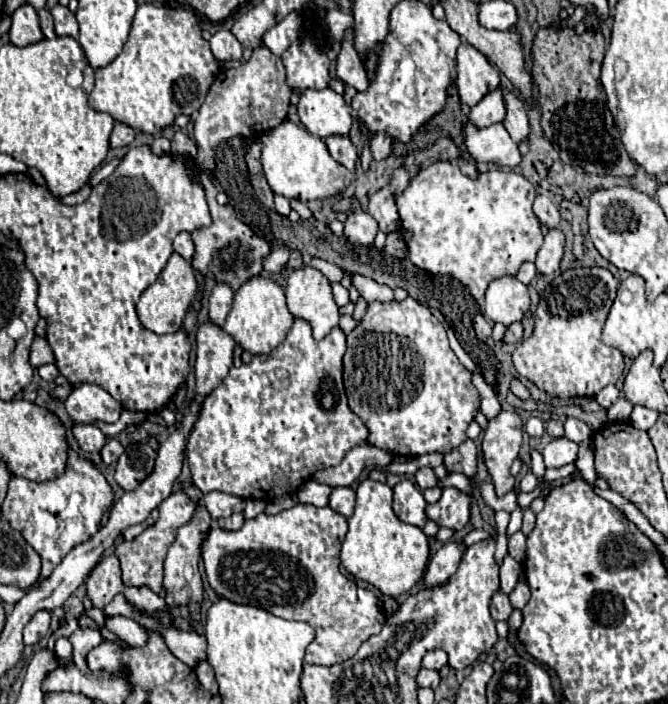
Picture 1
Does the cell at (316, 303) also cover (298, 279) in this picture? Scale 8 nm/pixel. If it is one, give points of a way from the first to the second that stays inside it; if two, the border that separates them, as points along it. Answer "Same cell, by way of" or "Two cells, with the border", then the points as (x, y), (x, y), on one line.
Same cell, by way of (306, 294)

